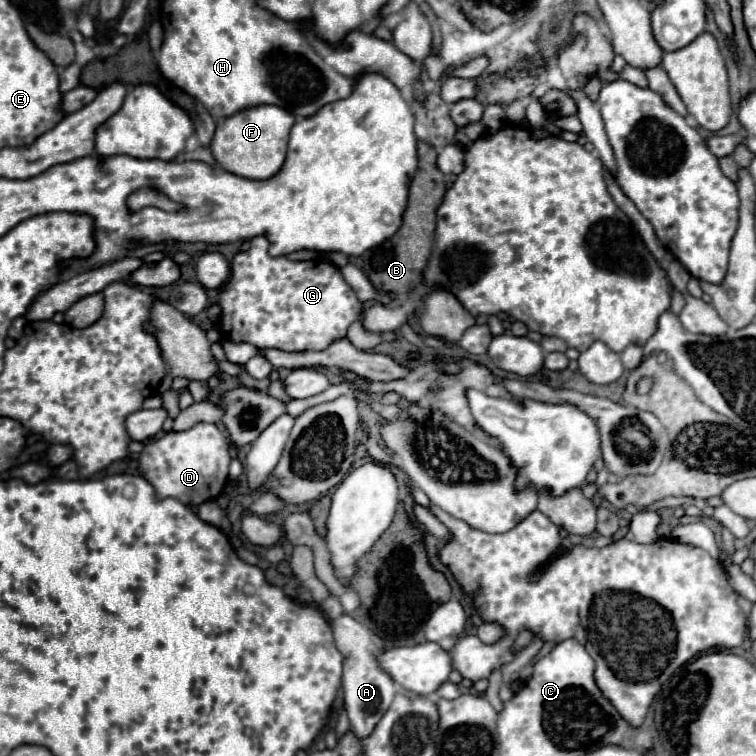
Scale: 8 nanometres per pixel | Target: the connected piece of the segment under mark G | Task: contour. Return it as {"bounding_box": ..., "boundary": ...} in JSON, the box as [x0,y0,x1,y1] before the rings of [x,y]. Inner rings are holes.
{"bounding_box":[219,236,361,352],"boundary":[[[265,236],[251,240],[251,248],[239,252],[231,262],[231,276],[227,284],[219,290],[221,306],[221,330],[229,342],[249,342],[259,350],[277,348],[287,352],[303,350],[325,350],[339,334],[347,334],[347,328],[361,314],[361,302],[355,292],[343,280],[337,266],[323,260],[309,262],[291,262],[285,256],[273,258],[267,252],[269,242]]]}

